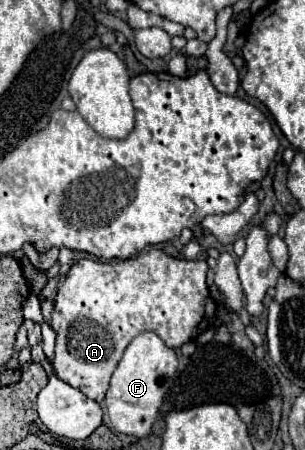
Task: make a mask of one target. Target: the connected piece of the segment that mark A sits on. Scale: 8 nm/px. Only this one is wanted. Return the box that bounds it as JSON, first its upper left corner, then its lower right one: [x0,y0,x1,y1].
[51,247,217,403]

